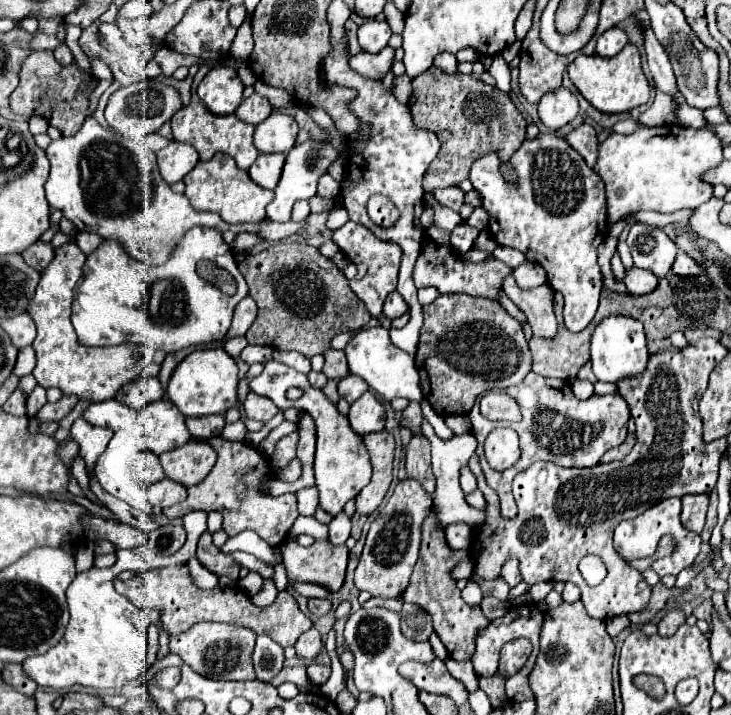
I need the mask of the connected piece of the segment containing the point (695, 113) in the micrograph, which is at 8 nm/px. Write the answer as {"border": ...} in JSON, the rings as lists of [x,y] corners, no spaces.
{"border":[[[677,94],[677,96],[673,96],[673,98],[675,98],[675,102],[679,102],[679,110],[677,110],[679,124],[691,126],[691,128],[703,128],[703,126],[705,126],[705,116],[703,116],[705,110],[691,108],[681,94]]]}

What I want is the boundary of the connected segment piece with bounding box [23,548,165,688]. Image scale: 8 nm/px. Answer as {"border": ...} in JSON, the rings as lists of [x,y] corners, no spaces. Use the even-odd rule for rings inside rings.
{"border":[[[147,548],[121,550],[113,568],[91,568],[79,572],[67,588],[67,602],[71,620],[57,646],[41,656],[29,656],[23,660],[23,668],[39,686],[65,688],[73,684],[93,686],[93,688],[119,688],[135,680],[147,666],[147,626],[149,616],[135,608],[125,596],[117,594],[113,580],[123,570],[141,572],[163,566],[165,558],[153,554],[147,556]],[[143,556],[143,560],[141,560]]]}

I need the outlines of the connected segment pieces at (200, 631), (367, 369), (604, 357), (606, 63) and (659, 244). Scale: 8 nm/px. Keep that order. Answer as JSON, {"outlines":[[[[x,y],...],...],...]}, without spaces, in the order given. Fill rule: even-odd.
{"outlines":[[[[199,622],[189,630],[169,636],[169,650],[179,654],[197,674],[211,680],[251,680],[255,678],[251,652],[255,646],[255,634],[243,626],[221,624],[221,622]],[[209,656],[209,670],[207,670]]],[[[383,326],[377,328],[363,328],[345,348],[349,372],[363,378],[369,384],[369,390],[379,394],[383,400],[393,400],[397,396],[407,400],[423,400],[421,386],[419,386],[419,372],[415,366],[415,358],[403,350],[399,350],[389,340],[389,330]]],[[[609,316],[593,332],[591,338],[591,364],[597,380],[619,382],[625,378],[635,378],[647,370],[649,352],[645,346],[643,324],[629,316]]],[[[627,44],[619,54],[605,58],[599,54],[593,56],[577,56],[569,64],[569,78],[577,86],[577,90],[583,94],[583,98],[593,104],[601,112],[627,112],[641,104],[647,104],[649,100],[649,82],[643,74],[641,56],[635,44]]],[[[633,224],[627,236],[627,244],[637,268],[651,270],[657,278],[663,278],[677,256],[677,244],[661,230],[649,224]]]]}

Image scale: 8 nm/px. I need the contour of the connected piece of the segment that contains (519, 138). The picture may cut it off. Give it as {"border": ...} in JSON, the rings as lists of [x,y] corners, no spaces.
{"border":[[[435,66],[419,74],[413,80],[409,110],[417,128],[435,130],[441,140],[441,150],[423,178],[425,192],[457,186],[461,180],[467,180],[473,162],[489,152],[497,152],[501,160],[509,160],[525,140],[527,124],[511,98],[497,86],[489,86],[467,74],[445,74]]]}

